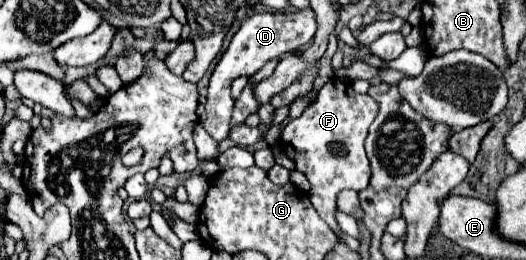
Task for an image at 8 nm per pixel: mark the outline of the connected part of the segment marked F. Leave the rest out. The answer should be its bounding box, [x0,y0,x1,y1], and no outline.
[281,79,377,231]

